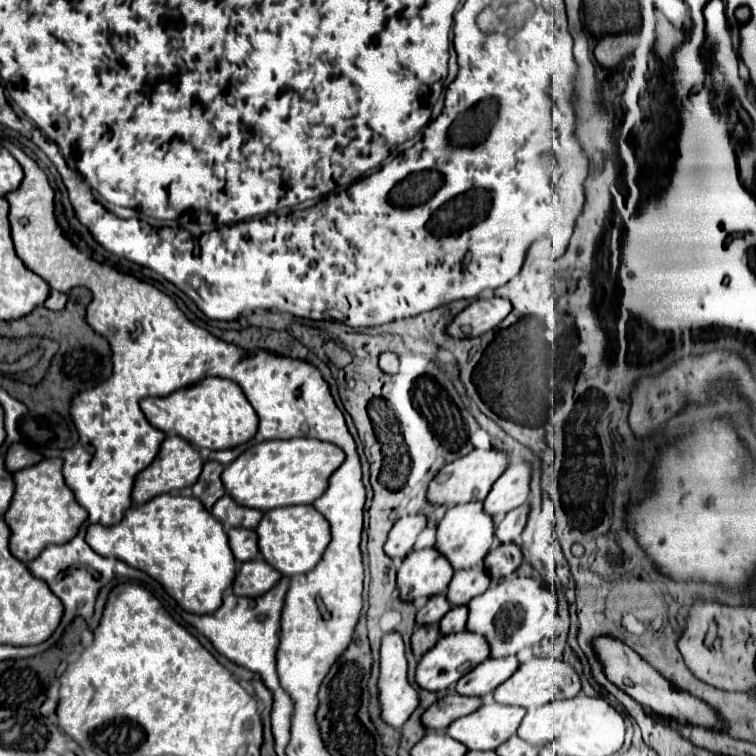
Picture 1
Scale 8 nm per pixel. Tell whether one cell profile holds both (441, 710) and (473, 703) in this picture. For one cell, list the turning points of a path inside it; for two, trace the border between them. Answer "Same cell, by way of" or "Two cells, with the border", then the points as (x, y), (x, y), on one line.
Same cell, by way of (457, 709)

